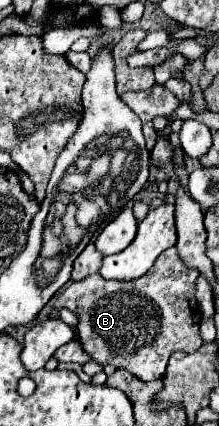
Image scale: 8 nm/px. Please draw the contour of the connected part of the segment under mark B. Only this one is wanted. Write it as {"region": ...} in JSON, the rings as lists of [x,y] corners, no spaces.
{"region":[[[170,247],[146,275],[134,281],[108,281],[96,273],[70,283],[58,295],[56,307],[66,307],[78,317],[78,339],[94,361],[112,363],[142,381],[154,381],[164,375],[174,351],[192,353],[202,345],[202,313],[198,301],[194,301],[198,275],[200,271],[186,267],[176,247]]]}

